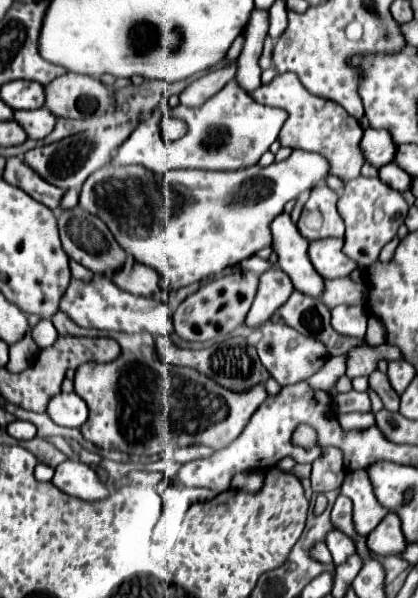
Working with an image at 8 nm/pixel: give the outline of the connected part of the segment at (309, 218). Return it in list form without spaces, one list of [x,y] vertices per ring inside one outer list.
[[[320,185],[310,193],[298,221],[298,231],[304,239],[318,241],[326,237],[344,237],[344,221],[336,211],[336,201],[338,195],[328,185]]]

